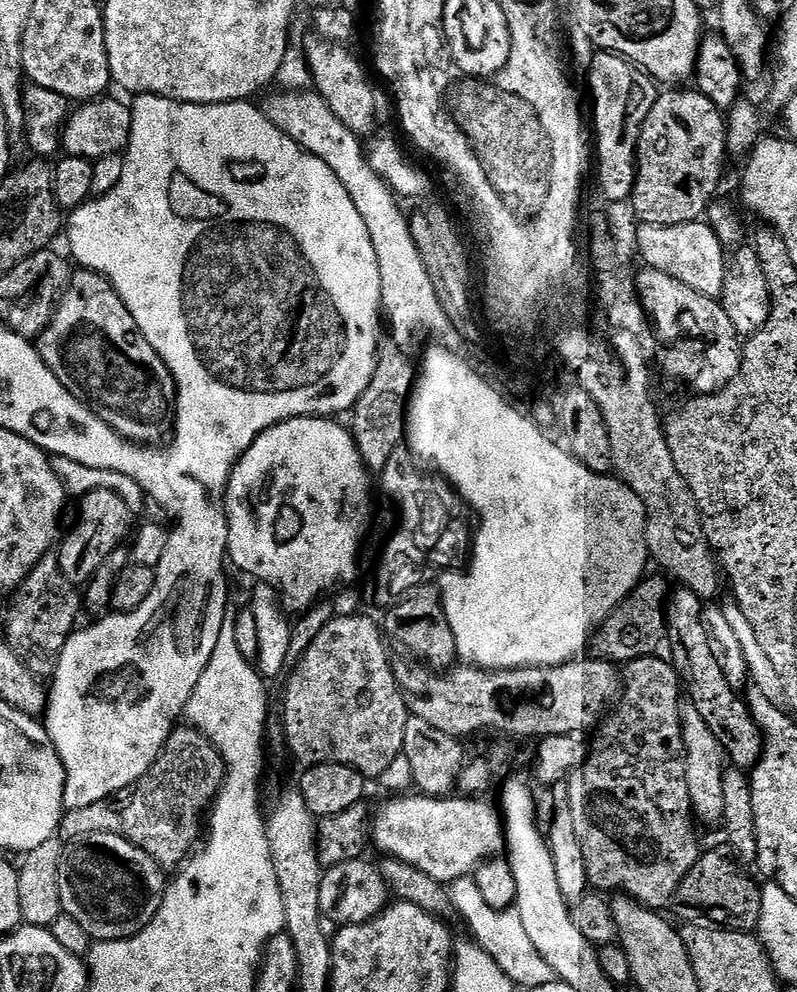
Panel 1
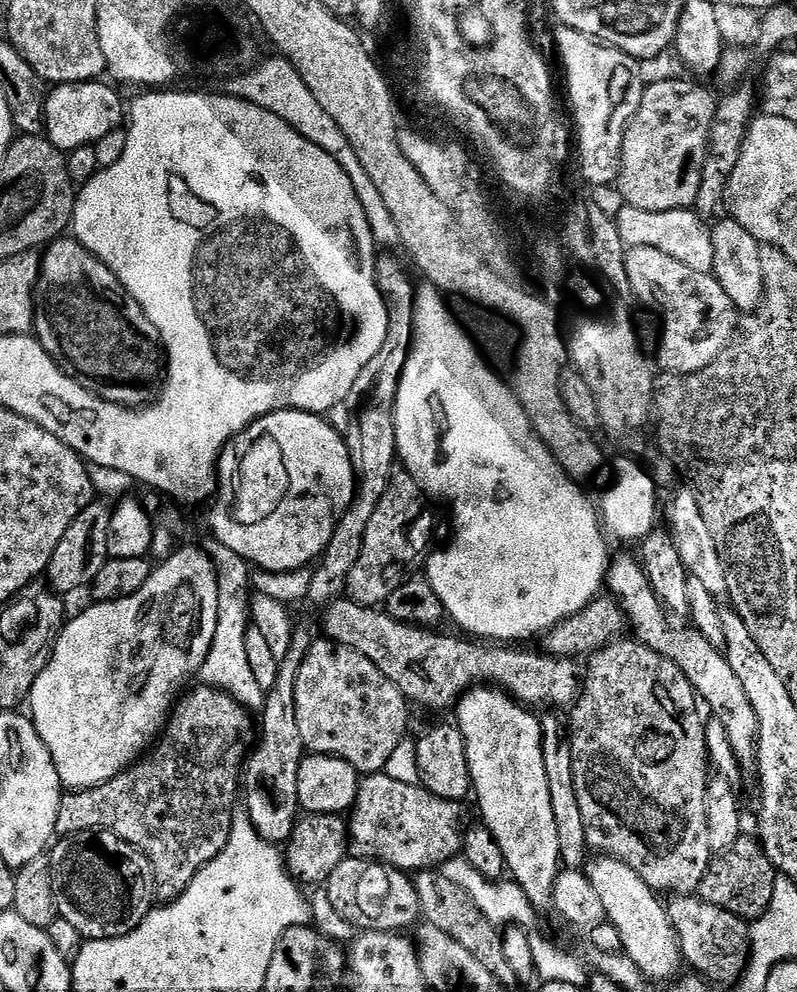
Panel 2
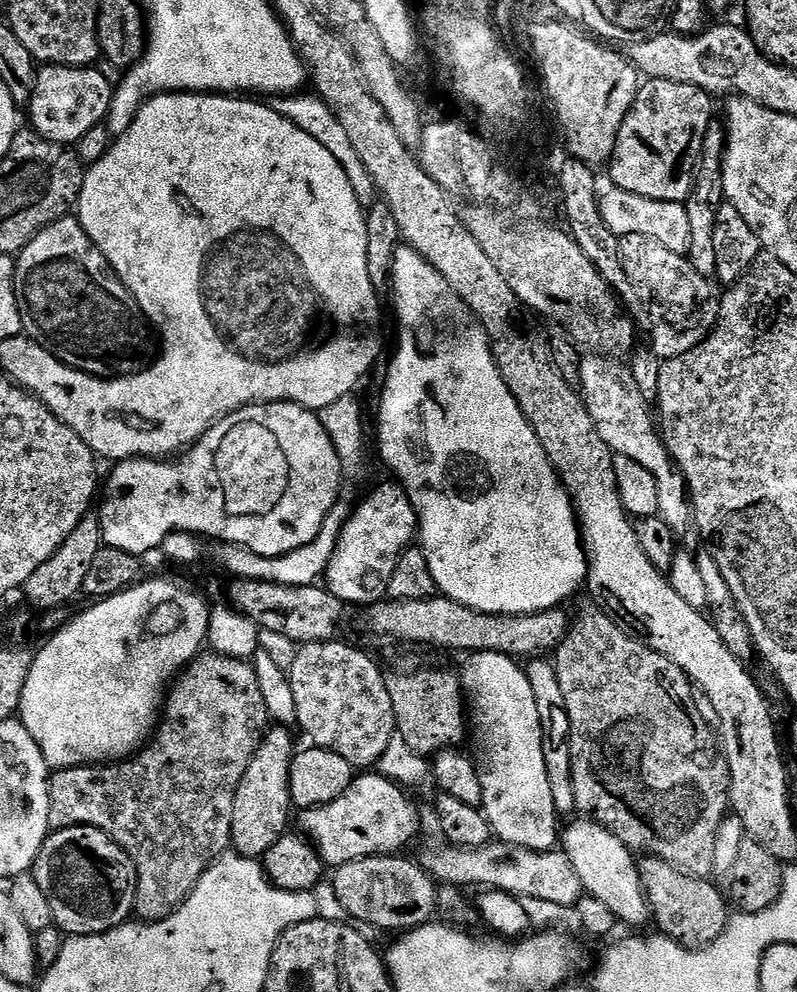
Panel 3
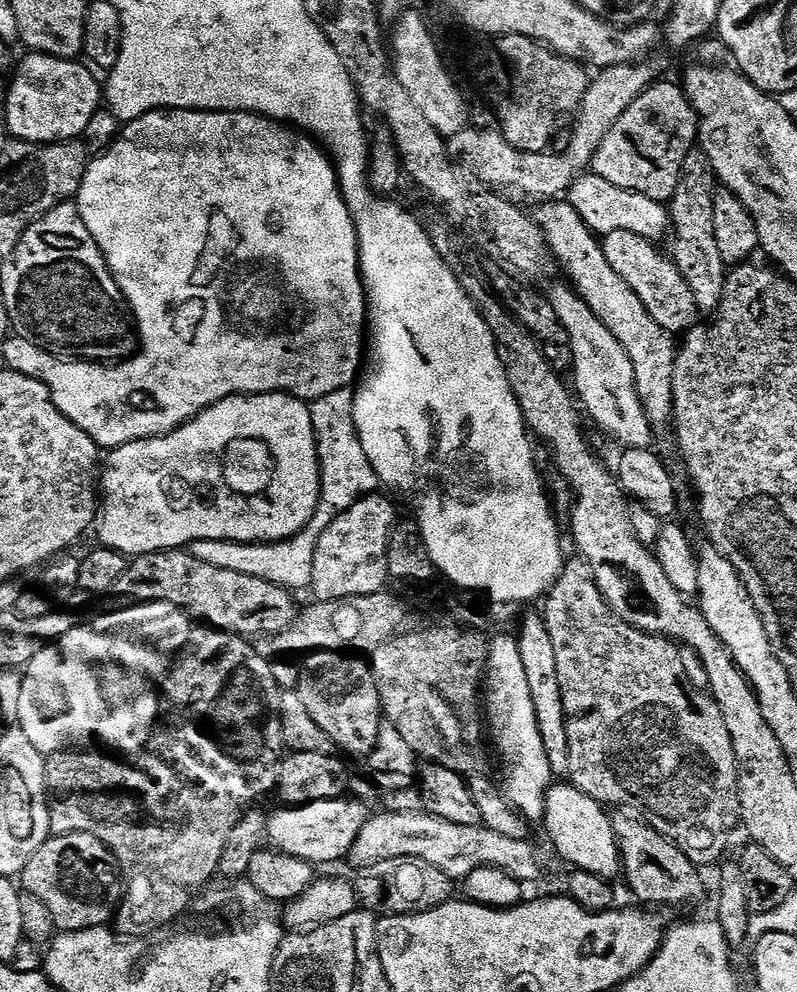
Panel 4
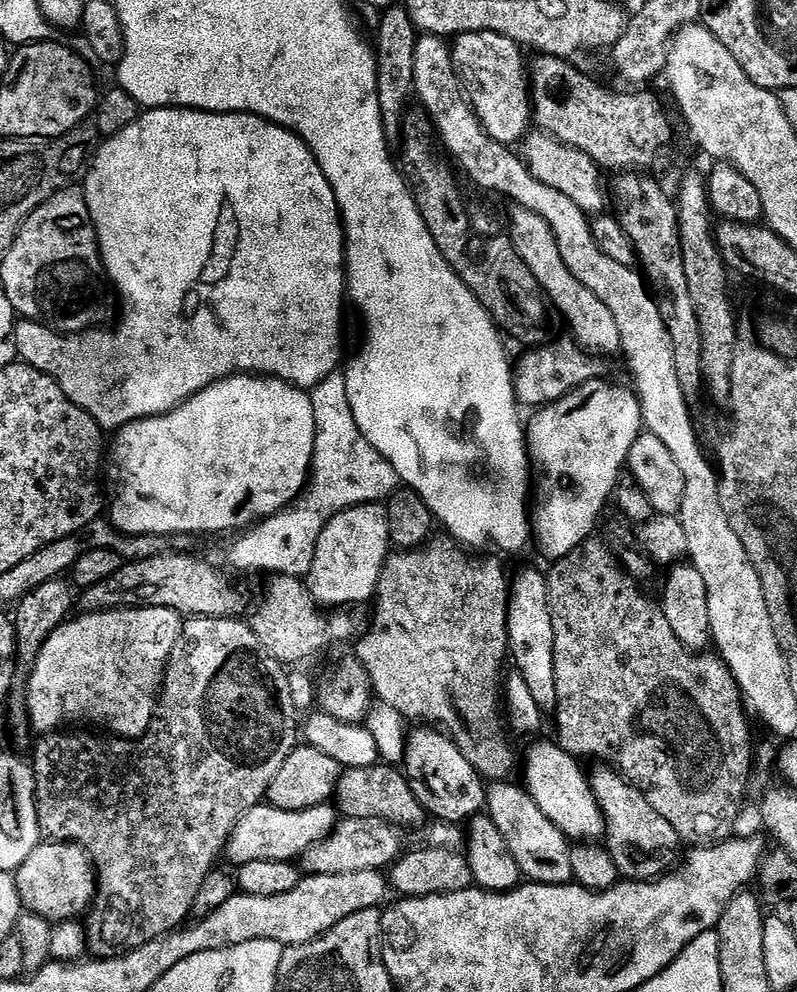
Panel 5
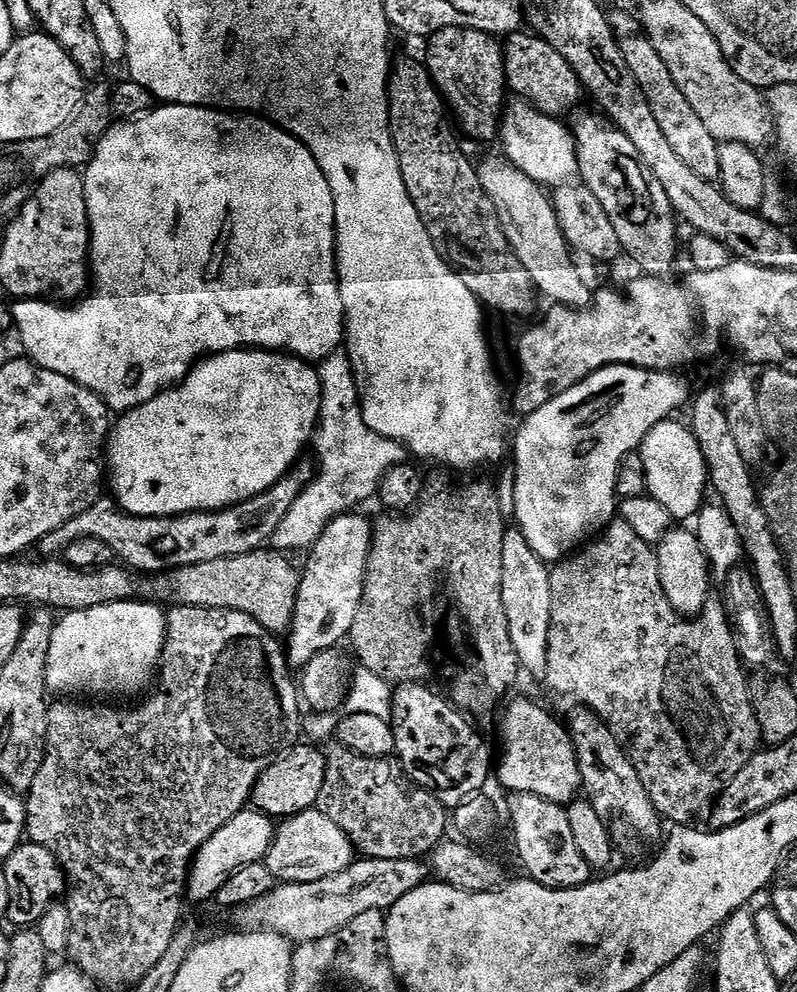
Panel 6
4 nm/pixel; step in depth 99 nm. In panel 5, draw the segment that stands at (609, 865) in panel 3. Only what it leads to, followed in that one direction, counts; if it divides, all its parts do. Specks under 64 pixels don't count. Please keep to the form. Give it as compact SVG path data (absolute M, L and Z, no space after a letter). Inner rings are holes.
M559 743L536 744L524 760L523 787L538 802L542 814L558 826L572 842L596 842L604 835L604 815L586 772L580 769L581 761L561 748Z

